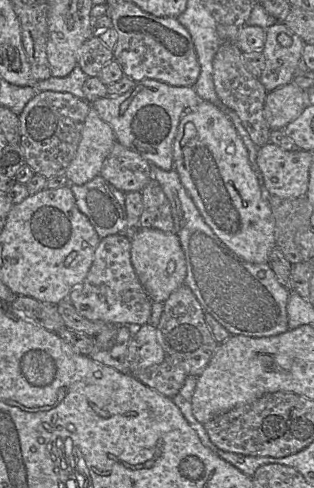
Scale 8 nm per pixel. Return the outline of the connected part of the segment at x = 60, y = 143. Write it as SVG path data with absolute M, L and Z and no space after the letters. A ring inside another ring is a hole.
M42 91L29 100L18 116L20 146L26 165L46 179L65 175L76 153L90 108L90 103L69 92Z

